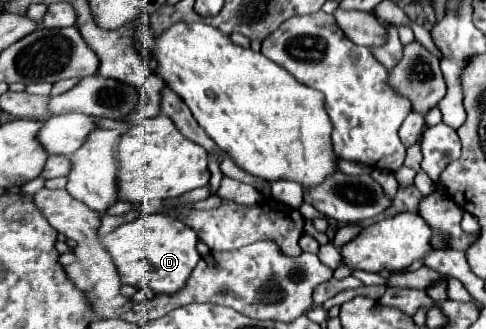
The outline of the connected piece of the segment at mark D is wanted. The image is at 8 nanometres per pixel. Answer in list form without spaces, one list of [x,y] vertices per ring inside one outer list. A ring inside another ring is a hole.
[[[144,215],[132,223],[124,223],[110,235],[102,237],[100,243],[112,255],[120,281],[124,285],[134,285],[136,289],[152,287],[154,293],[176,293],[184,287],[190,271],[200,261],[196,251],[196,233],[170,215]]]

